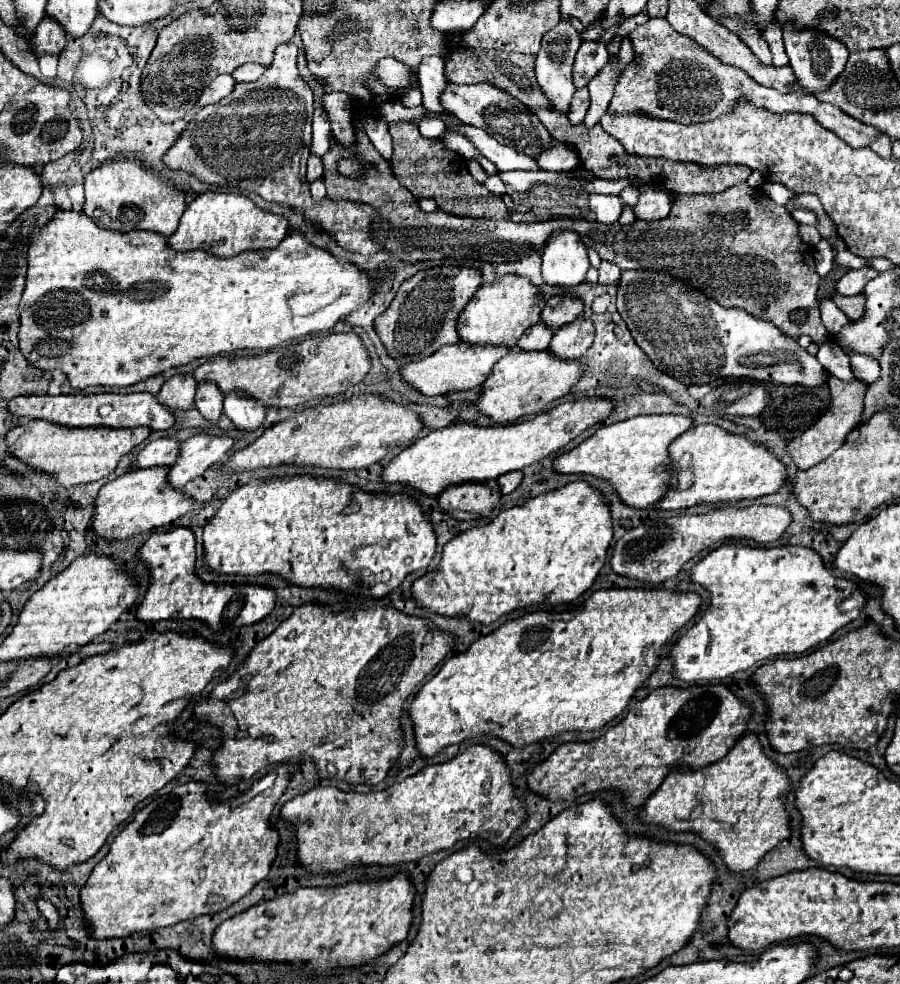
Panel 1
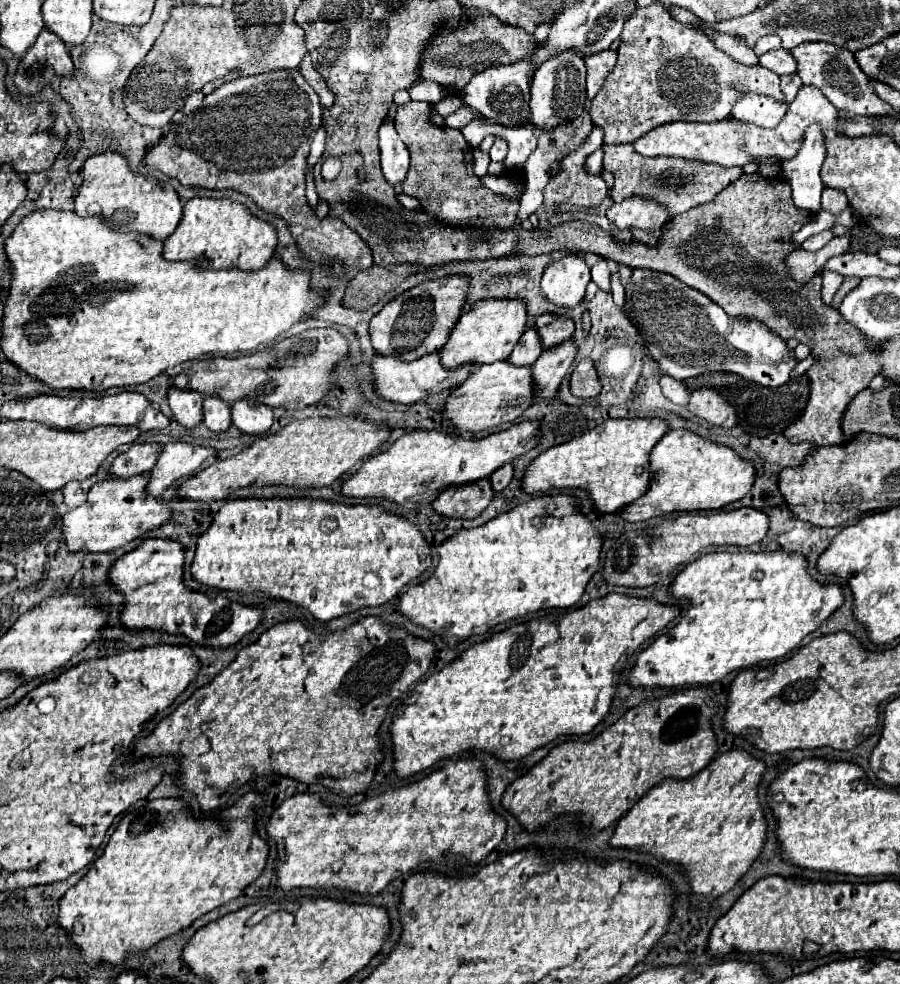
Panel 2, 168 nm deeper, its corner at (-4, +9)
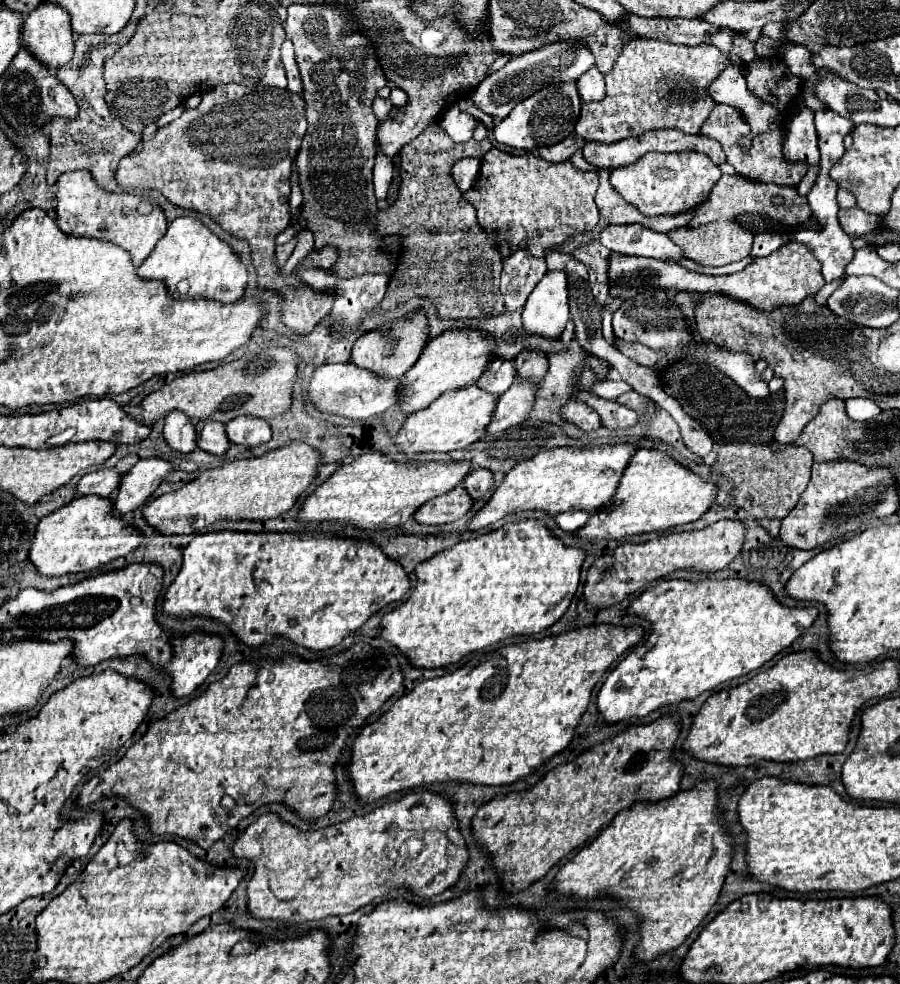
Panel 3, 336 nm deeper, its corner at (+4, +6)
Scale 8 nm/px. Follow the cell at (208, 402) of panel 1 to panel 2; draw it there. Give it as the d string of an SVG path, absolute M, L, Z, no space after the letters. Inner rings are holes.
M206 398L204 400L204 420L202 424L212 432L226 432L232 424L230 420L230 406L224 400Z

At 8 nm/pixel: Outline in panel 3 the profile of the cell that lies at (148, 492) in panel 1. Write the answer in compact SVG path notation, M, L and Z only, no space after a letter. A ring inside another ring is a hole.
M84 495L72 499L68 505L46 515L38 523L28 555L30 561L38 567L42 575L64 575L64 573L96 569L112 559L126 557L142 543L144 535L136 527L128 525L122 517L112 513L114 513L114 503L108 497Z

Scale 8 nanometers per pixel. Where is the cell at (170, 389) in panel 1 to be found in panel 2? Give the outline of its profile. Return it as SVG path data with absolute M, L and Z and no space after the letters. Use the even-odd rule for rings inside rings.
M170 388L168 394L168 402L174 414L174 420L192 430L202 422L202 396L198 396L198 392L180 392L176 388Z

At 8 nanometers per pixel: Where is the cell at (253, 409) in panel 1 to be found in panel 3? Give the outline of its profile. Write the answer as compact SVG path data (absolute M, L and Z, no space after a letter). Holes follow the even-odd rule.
M238 417L238 419L232 419L226 423L226 435L228 435L230 443L254 447L254 445L262 445L262 443L270 441L272 431L264 419Z

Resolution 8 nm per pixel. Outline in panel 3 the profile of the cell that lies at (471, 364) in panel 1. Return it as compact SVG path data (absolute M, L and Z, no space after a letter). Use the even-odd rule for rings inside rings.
M354 363L320 365L308 383L308 397L324 413L342 415L350 419L368 419L396 405L398 387L400 387L400 379L384 379L374 371L360 369Z

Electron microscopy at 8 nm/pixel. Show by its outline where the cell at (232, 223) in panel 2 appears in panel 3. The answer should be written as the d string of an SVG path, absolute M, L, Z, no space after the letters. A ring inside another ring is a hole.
M190 215L178 217L168 225L156 251L152 251L152 255L138 267L138 275L144 279L164 281L174 297L206 297L222 303L234 303L240 299L248 281L248 271L240 253L214 235L200 219Z

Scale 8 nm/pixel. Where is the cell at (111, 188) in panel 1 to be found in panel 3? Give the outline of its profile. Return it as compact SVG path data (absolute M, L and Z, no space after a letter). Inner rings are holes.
M78 169L68 171L58 177L58 205L56 205L56 223L64 233L78 237L94 237L102 241L116 243L130 251L136 267L154 251L156 243L164 237L168 221L162 207L156 203L150 213L140 213L140 197L124 191L106 191L100 187L90 171Z

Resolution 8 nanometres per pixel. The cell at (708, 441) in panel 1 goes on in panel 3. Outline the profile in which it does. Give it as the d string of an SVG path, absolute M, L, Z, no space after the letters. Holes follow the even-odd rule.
M638 449L628 463L614 499L600 509L580 531L586 539L626 539L626 535L644 531L666 531L700 519L716 501L720 485L702 479L692 469L676 463L668 453L658 449Z

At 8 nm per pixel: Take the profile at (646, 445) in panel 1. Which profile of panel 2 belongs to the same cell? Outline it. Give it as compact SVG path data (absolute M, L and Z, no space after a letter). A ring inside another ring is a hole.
M660 418L606 420L586 434L572 438L570 442L552 446L536 456L526 466L520 488L526 494L540 494L550 488L580 488L590 494L592 504L598 512L616 512L646 492L650 482L648 454L666 432L668 424Z

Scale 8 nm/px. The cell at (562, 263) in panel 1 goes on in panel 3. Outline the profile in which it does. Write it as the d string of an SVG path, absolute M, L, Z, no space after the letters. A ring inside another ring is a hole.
M550 271L540 279L524 305L524 329L546 337L560 337L568 319L568 273Z

